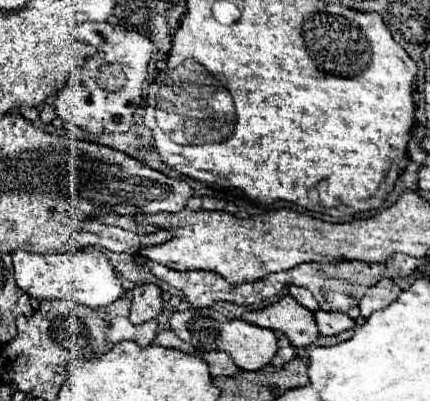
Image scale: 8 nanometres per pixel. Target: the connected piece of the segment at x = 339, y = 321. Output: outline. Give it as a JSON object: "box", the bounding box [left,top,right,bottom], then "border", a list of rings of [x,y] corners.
{"box":[314,310,356,336],"border":[[[316,310],[314,316],[318,322],[320,334],[324,334],[324,336],[332,336],[332,334],[340,334],[344,330],[356,328],[356,322],[348,314],[340,314],[340,312],[332,314],[332,312],[324,312],[324,310]]]}

